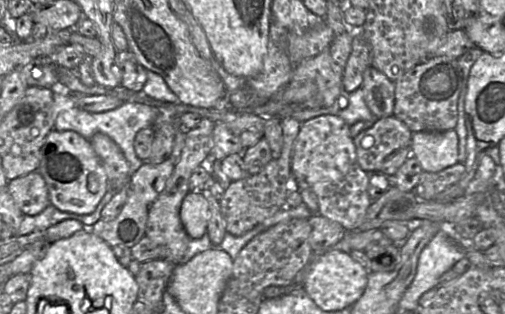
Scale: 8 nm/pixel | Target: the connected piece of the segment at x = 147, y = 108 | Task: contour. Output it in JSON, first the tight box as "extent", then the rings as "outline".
{"extent":[54,88,160,175],"outline":[[[63,88],[54,90],[54,104],[56,107],[56,120],[54,130],[75,131],[86,139],[90,139],[96,133],[103,133],[109,136],[122,150],[131,169],[131,175],[135,173],[144,163],[138,158],[134,149],[136,134],[146,127],[152,127],[160,111],[155,106],[143,103],[125,102],[122,105],[105,112],[91,113],[79,108],[74,101],[73,93]]]}

